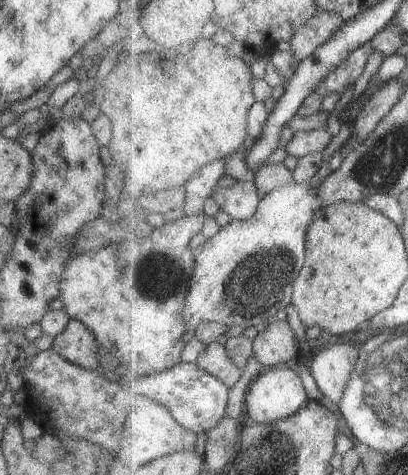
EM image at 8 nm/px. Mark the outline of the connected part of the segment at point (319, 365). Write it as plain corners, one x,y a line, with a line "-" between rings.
351,344
331,345
312,358
311,371
320,391
335,404
341,404
347,385
359,360
360,351

